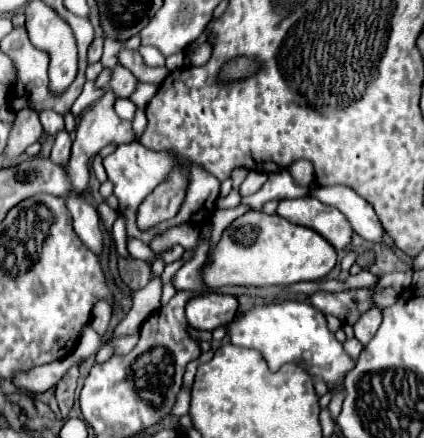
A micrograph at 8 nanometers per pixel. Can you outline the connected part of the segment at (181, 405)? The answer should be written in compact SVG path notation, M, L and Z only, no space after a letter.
M181 388L181 392L179 392L179 396L177 396L177 402L175 402L175 408L171 410L171 416L183 416L183 414L187 414L189 412L189 400L191 400L191 396L189 396L191 392L187 390L187 388Z

